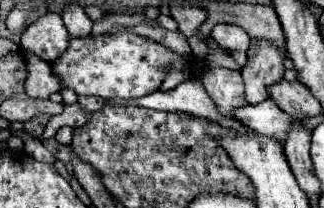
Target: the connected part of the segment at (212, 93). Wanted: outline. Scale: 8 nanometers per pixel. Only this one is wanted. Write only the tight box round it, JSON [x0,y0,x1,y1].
[203,68,247,120]

